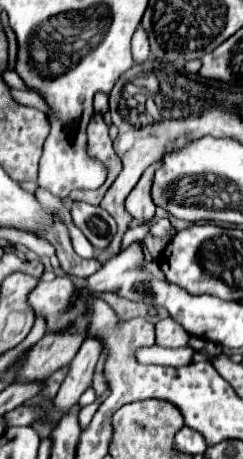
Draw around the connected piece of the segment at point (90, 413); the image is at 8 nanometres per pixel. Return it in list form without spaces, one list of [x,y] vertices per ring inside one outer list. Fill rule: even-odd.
[[[108,391],[102,395],[102,399],[96,399],[96,403],[94,403],[94,405],[88,405],[88,407],[84,407],[84,409],[78,413],[78,415],[80,415],[80,417],[78,417],[78,419],[80,419],[78,423],[80,423],[80,427],[82,427],[82,429],[86,429],[86,427],[90,425],[92,417],[94,417],[94,413],[96,413],[96,409],[98,409],[98,403],[102,403],[102,401],[106,399],[106,395],[108,395]]]

